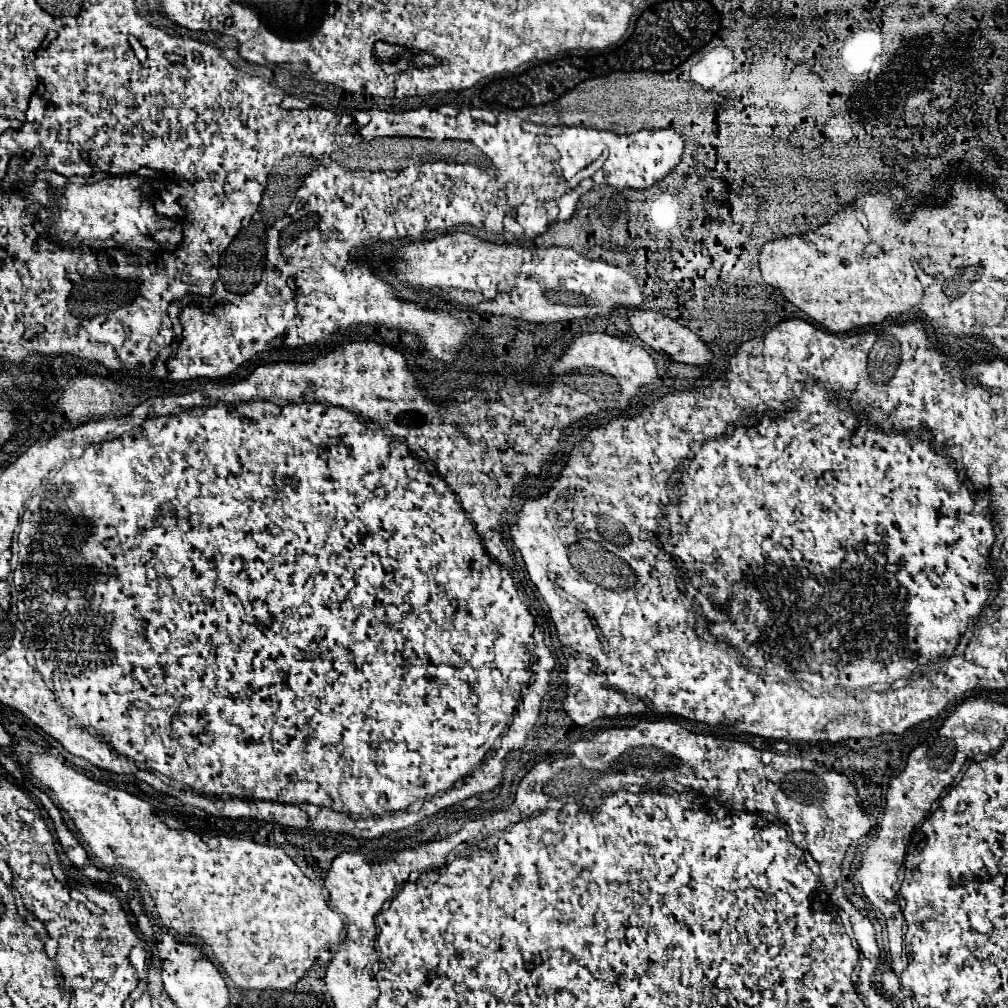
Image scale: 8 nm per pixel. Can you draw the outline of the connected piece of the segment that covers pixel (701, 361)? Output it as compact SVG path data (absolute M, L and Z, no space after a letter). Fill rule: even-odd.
M629 311L629 315L633 331L657 353L697 367L707 365L713 359L713 351L707 347L707 343L677 321L655 311Z

